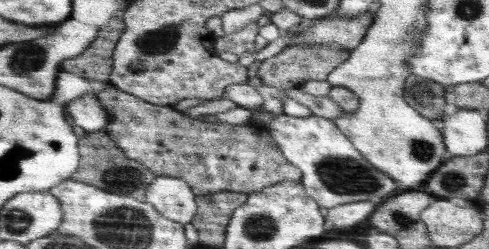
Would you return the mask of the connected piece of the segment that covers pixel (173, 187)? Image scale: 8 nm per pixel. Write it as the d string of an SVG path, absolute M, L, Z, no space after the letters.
M158 176L148 188L146 188L144 202L149 203L157 213L160 213L165 219L170 219L176 223L186 225L192 222L194 215L197 215L196 196L192 188L178 177L160 177Z

